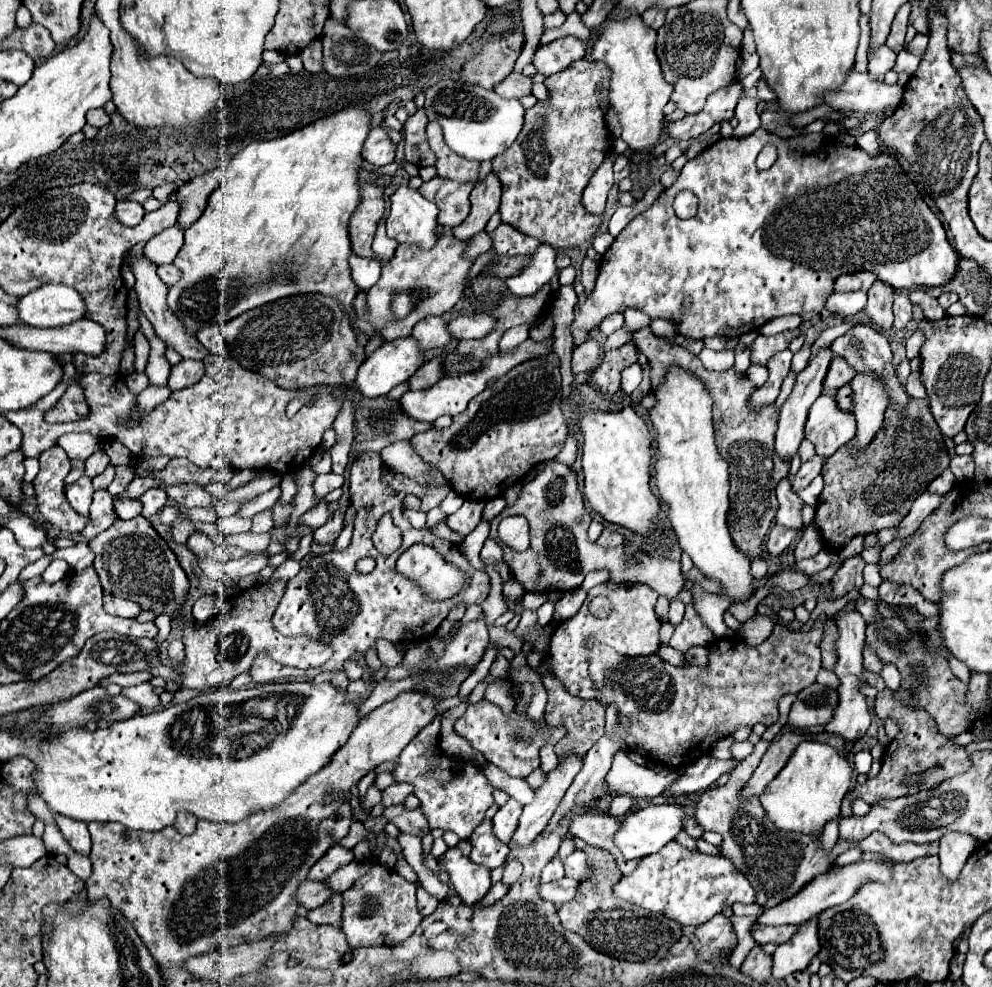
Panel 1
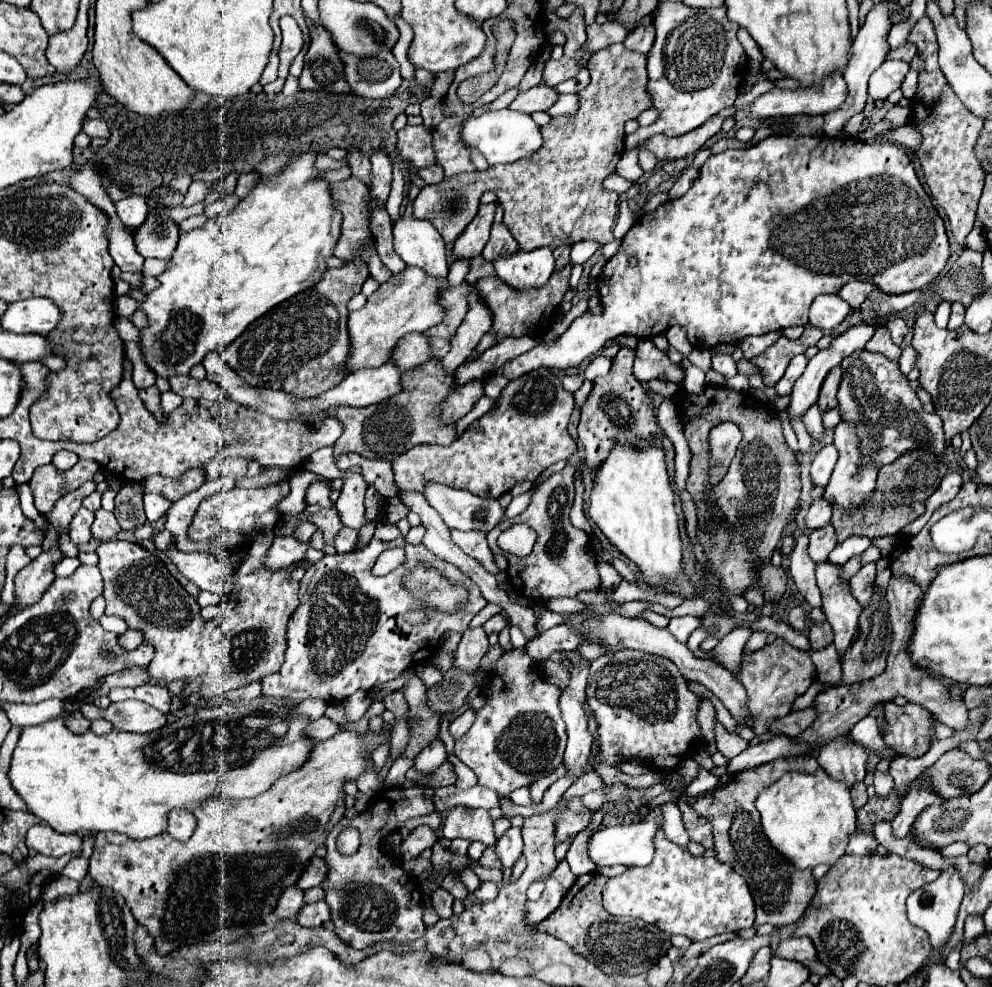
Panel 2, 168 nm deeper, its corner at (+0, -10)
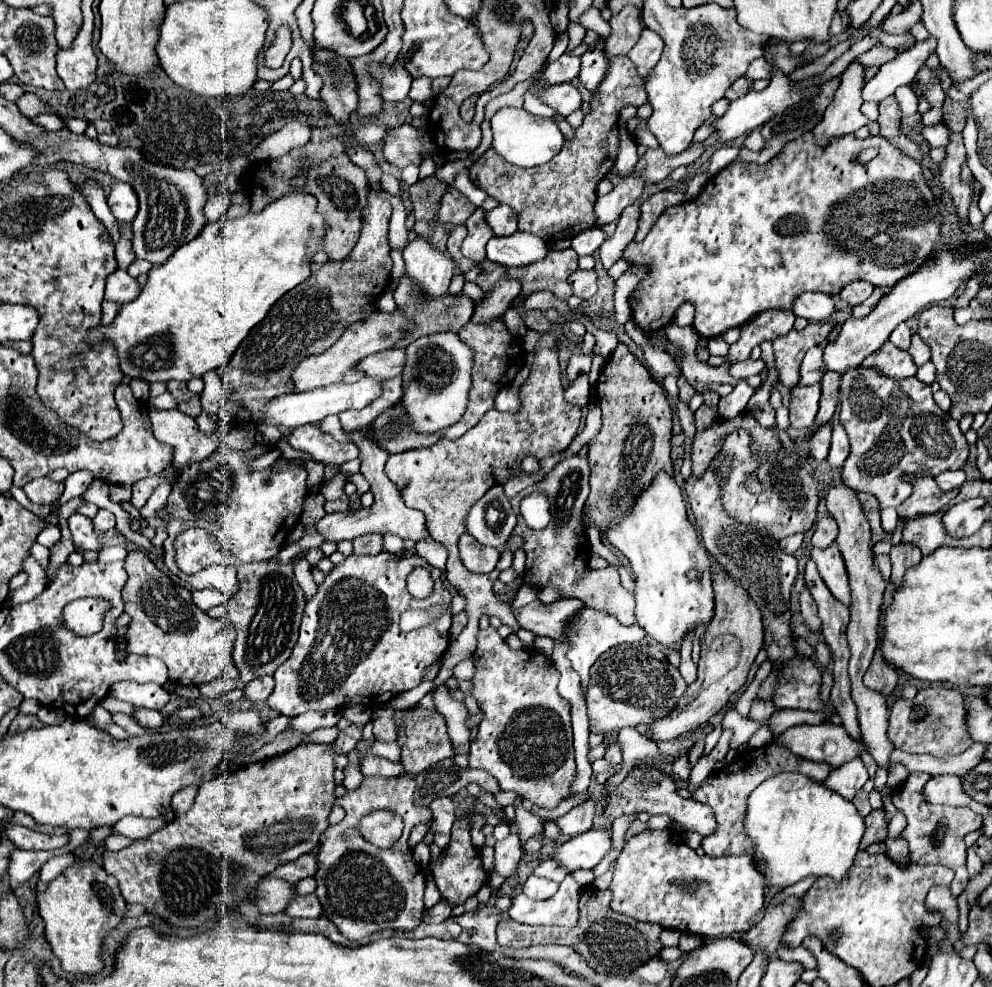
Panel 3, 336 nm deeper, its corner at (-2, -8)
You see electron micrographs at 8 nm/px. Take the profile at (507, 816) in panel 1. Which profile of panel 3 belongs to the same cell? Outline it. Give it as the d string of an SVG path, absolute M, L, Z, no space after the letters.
M510 834L502 842L496 842L494 846L494 872L498 872L504 878L514 876L520 858L522 858L522 842L518 834Z

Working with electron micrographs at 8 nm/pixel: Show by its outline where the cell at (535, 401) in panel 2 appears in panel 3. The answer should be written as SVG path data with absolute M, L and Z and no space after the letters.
M542 334L534 352L536 352L536 358L534 358L534 364L530 368L530 378L522 384L522 390L520 390L522 410L518 414L490 410L490 412L486 412L486 416L482 416L482 420L472 430L468 430L458 440L440 438L436 444L432 444L428 448L416 448L416 450L406 450L402 454L394 454L386 462L386 474L396 484L396 488L400 490L406 506L418 508L418 510L422 510L426 514L430 536L448 550L448 562L446 562L448 582L454 584L460 590L460 594L466 596L466 608L464 610L468 614L468 624L462 630L462 634L448 646L448 652L444 656L444 666L442 666L442 670L438 672L438 676L434 680L436 684L448 680L452 676L452 668L460 660L470 658L474 654L474 650L476 650L476 628L478 628L478 620L480 620L482 614L498 616L510 628L514 628L514 630L518 628L518 622L516 622L516 618L512 618L512 612L508 610L508 606L496 600L496 596L492 592L490 578L470 574L466 570L466 566L460 562L458 538L464 534L464 520L466 520L466 514L470 512L470 506L474 506L474 502L478 498L482 498L492 486L504 484L508 478L518 474L520 472L520 462L526 456L536 456L538 460L542 460L542 458L546 458L550 454L566 450L572 444L572 438L576 436L576 430L578 430L578 424L580 424L580 408L564 400L564 386L560 382L560 366L558 366L558 338L552 336L552 334Z

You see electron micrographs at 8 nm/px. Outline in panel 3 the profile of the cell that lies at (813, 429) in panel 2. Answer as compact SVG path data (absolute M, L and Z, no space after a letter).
M820 384L796 386L790 390L790 424L792 428L810 428L814 424L820 400Z

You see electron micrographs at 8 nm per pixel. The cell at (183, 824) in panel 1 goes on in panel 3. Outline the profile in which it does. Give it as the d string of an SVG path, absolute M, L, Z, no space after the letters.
M186 786L186 788L178 790L178 794L174 794L174 798L172 798L172 810L174 810L174 814L176 816L184 814L192 806L196 794L198 794L198 786Z

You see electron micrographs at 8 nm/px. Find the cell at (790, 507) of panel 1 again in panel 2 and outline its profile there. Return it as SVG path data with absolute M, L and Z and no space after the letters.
M800 534L796 538L796 546L790 554L790 576L792 576L798 592L804 596L804 600L810 606L820 608L820 590L814 580L814 566L816 564L812 564L812 560L808 558L806 548L808 548L808 536Z

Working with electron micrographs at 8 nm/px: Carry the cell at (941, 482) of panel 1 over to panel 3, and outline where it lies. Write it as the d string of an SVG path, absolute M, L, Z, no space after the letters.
M950 470L950 472L942 472L936 476L936 484L944 490L950 492L952 488L958 488L966 482L966 474L962 470Z

